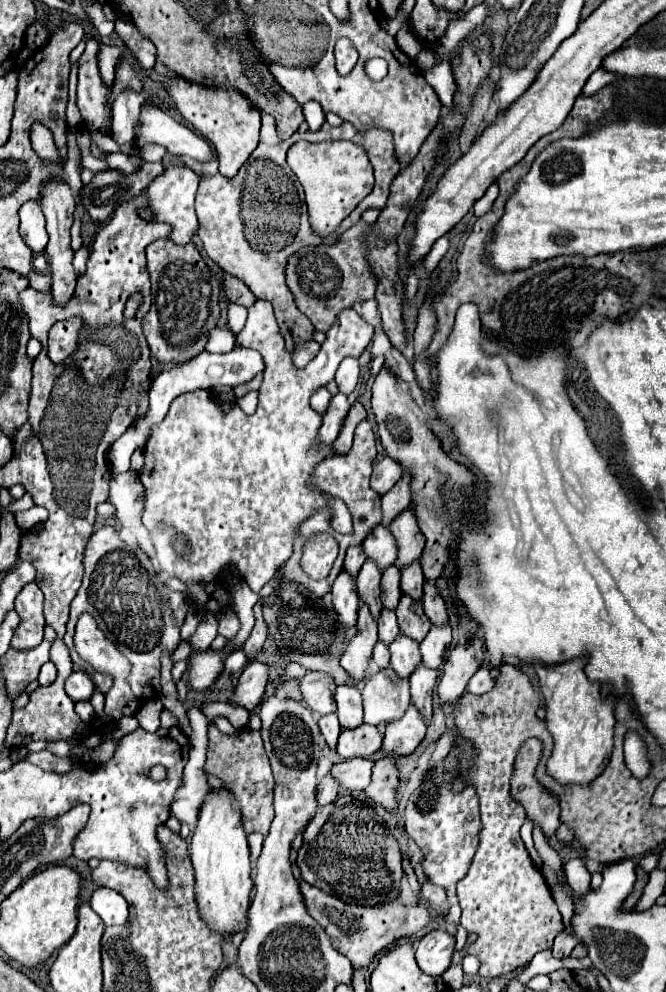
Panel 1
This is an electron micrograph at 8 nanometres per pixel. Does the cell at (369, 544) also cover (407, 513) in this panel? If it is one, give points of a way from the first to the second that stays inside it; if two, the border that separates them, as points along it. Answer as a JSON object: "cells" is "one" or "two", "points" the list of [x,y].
{"cells":"two","points":[[389,526],[390,532],[392,532],[392,534],[396,537],[396,540],[398,541],[399,552],[395,564]]}

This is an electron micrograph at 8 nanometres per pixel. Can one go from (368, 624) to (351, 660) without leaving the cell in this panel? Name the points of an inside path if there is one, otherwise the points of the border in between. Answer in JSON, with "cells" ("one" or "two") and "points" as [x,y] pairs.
{"cells":"one","points":[[366,643]]}

